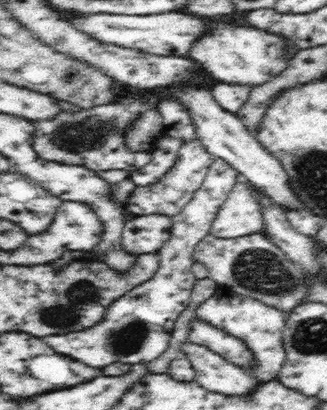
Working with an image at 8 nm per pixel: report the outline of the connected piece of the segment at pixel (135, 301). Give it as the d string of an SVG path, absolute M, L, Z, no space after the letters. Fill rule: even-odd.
M223 160L211 163L203 184L193 198L181 213L171 217L171 236L157 252L159 268L153 278L114 300L100 323L84 331L45 336L41 340L45 340L45 344L49 344L55 352L71 356L93 368L105 368L113 362L147 364L159 358L167 350L175 320L189 304L191 291L197 282L191 271L193 250L207 236L221 206L240 179L239 172L231 164Z

